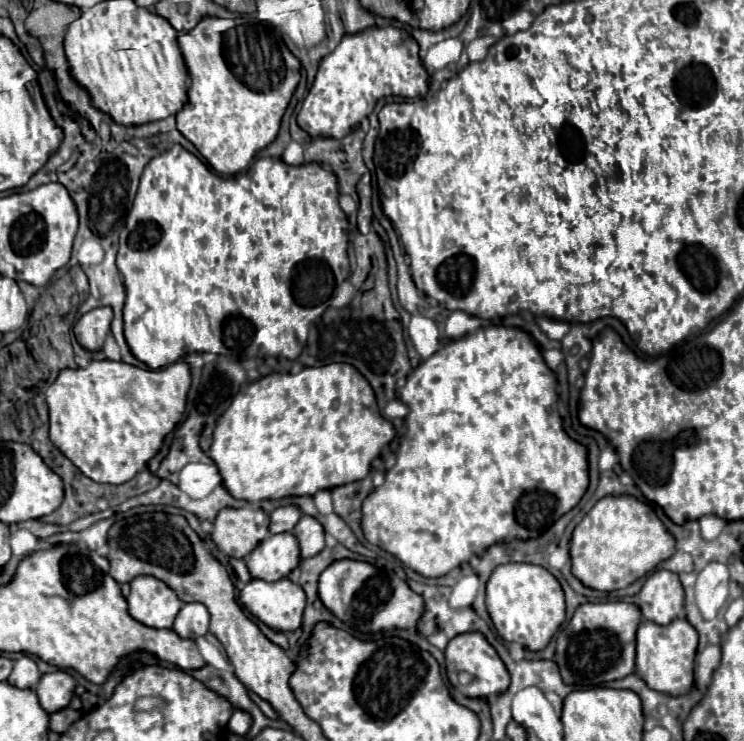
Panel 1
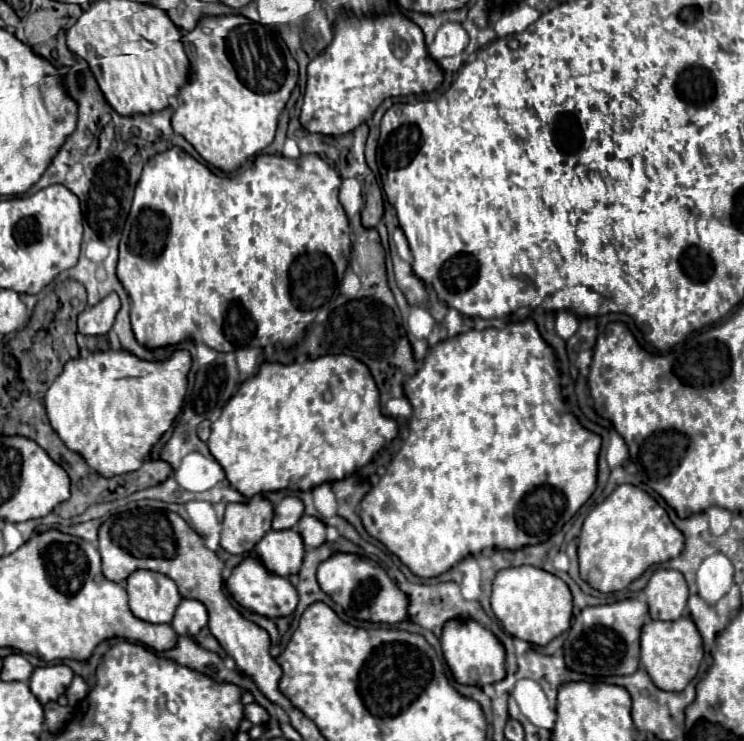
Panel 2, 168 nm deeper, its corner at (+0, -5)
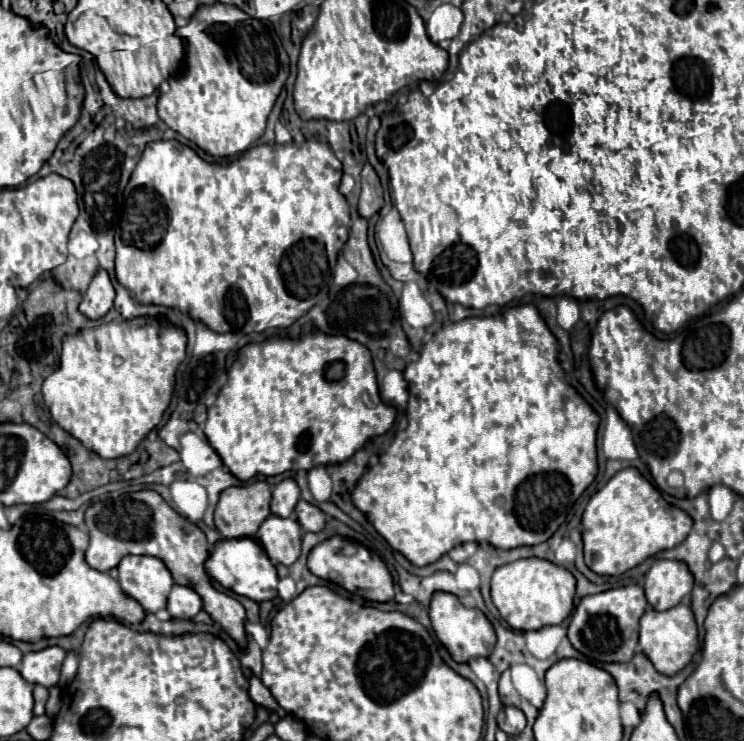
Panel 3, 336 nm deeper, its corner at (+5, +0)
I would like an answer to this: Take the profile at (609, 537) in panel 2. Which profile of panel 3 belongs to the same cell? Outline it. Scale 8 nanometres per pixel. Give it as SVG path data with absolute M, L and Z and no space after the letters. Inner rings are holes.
M634 467L618 471L586 505L582 515L584 561L598 575L622 575L644 559L682 543L692 519L664 501L660 491Z

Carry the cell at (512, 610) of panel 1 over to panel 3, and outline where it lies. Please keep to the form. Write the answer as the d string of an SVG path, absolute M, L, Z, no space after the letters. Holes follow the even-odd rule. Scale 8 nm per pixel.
M530 557L530 559L518 559L512 563L506 563L498 567L492 575L492 603L500 611L502 619L514 629L514 631L536 631L548 625L560 625L568 619L568 615L574 609L574 591L576 591L576 579L570 571L566 571L560 565L554 565L546 559Z

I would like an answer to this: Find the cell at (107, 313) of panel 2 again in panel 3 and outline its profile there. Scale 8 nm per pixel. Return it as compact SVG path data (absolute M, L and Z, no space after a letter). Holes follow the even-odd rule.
M98 271L84 293L84 301L80 303L78 311L88 319L102 319L114 303L114 287L106 271Z

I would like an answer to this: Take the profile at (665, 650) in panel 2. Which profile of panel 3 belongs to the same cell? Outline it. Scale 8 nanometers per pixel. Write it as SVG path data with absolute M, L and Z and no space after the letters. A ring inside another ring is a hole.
M676 605L668 611L658 613L648 607L640 619L640 647L658 673L672 677L682 671L692 661L692 653L698 649L698 631L692 609L688 605Z

